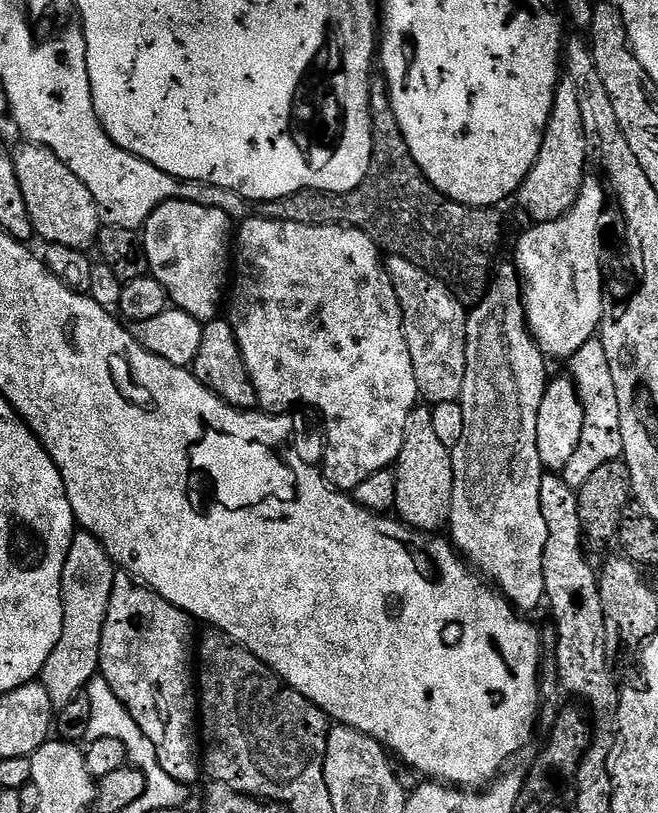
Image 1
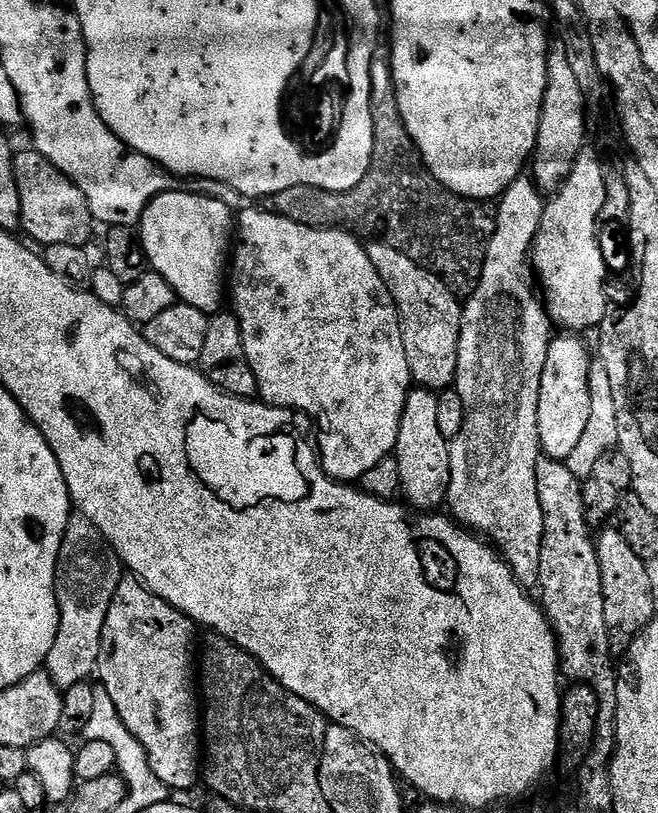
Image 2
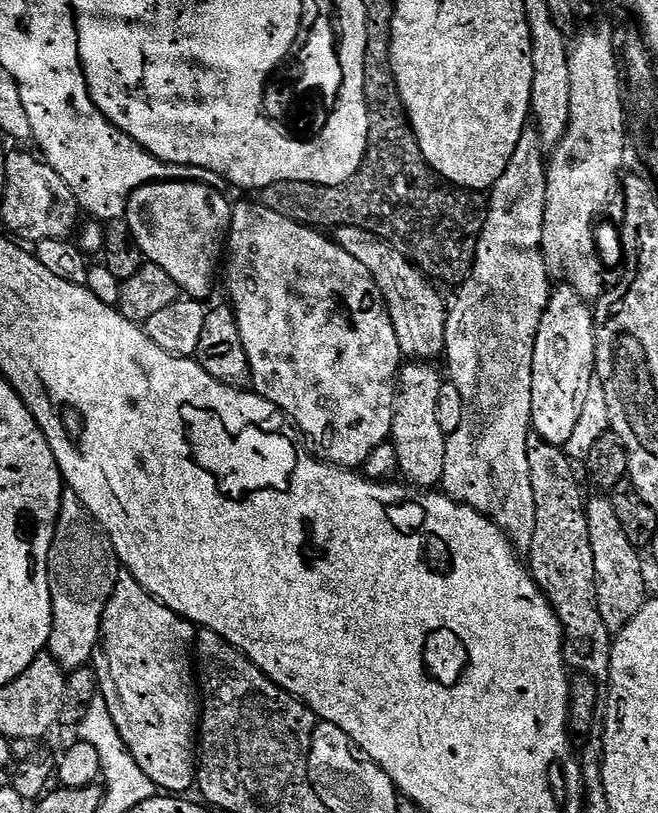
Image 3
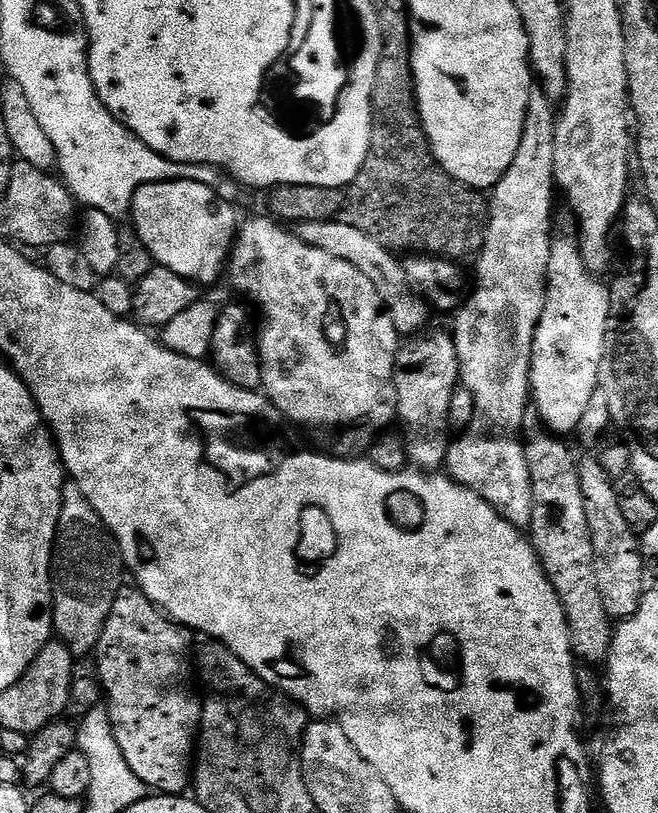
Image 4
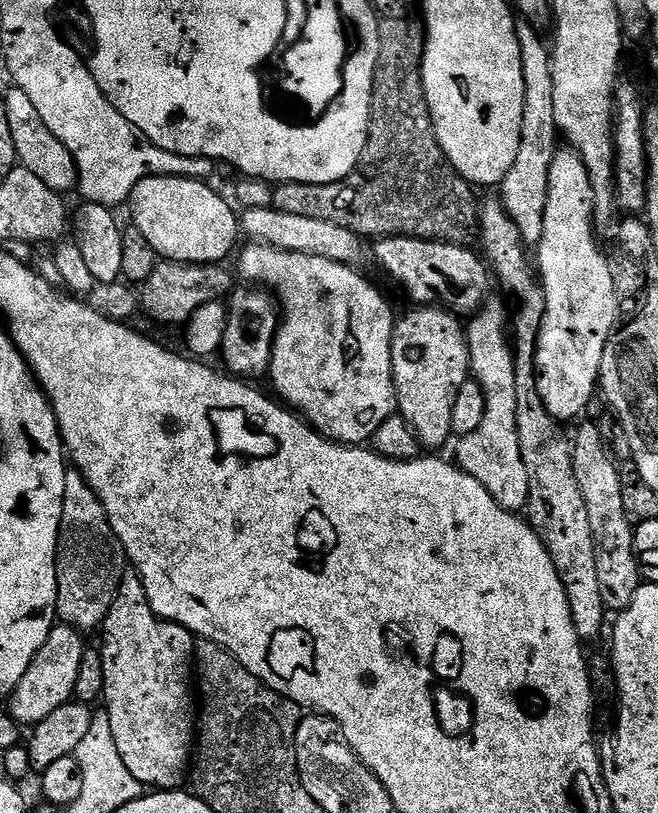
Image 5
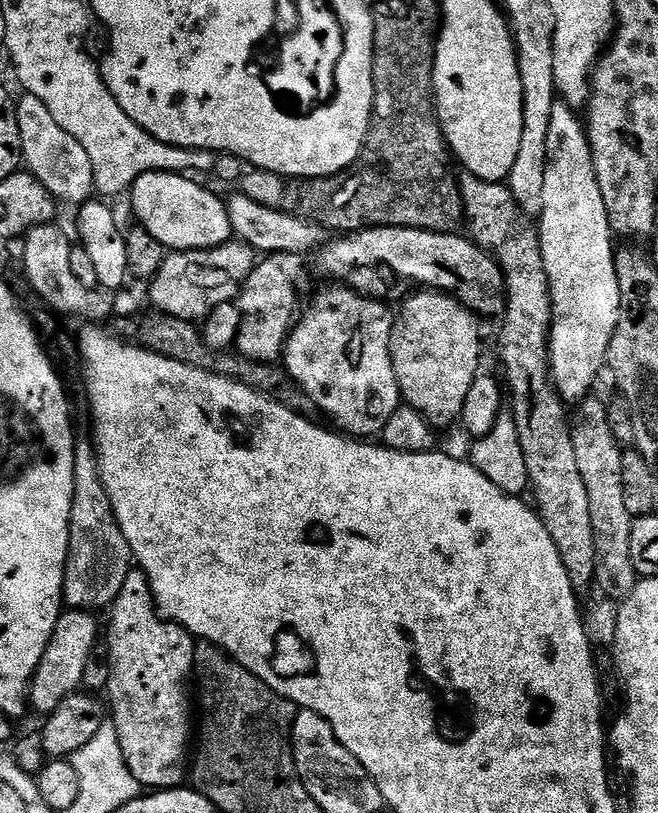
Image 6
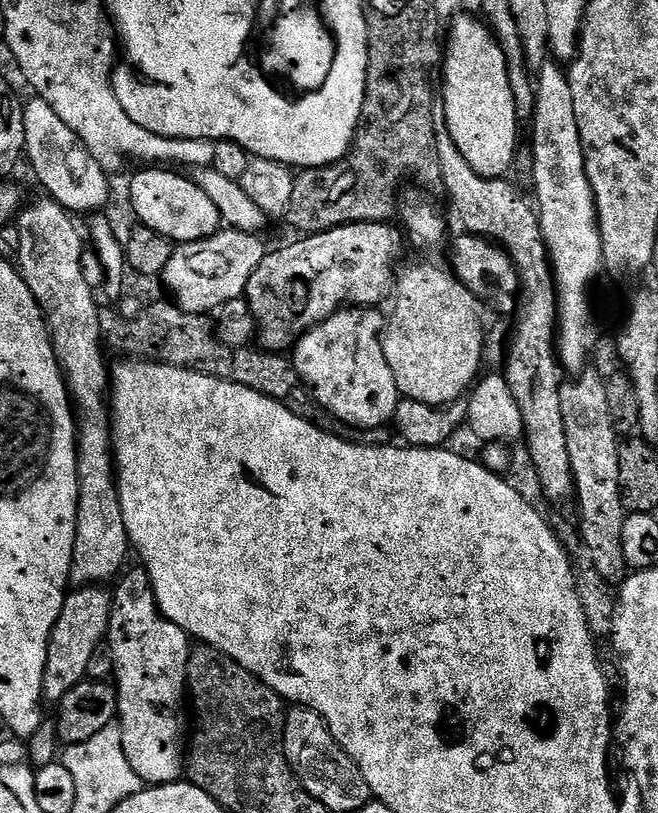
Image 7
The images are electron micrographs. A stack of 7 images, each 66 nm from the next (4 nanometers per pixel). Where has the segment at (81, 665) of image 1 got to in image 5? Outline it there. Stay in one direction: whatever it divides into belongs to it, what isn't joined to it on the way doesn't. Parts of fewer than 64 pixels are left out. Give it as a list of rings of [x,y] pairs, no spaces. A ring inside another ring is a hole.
[[[69,471],[62,502],[60,537],[56,547],[57,617],[63,623],[79,628],[81,633],[89,634],[95,628],[97,631],[110,614],[110,606],[114,606],[114,598],[118,594],[124,573],[129,568],[128,556],[110,526],[98,494],[94,494],[80,471]]]

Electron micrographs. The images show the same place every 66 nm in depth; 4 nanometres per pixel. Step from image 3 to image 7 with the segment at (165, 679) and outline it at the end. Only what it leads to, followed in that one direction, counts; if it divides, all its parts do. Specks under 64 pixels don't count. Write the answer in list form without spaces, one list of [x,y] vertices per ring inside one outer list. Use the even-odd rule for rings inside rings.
[[[136,566],[133,572],[125,571],[115,581],[112,597],[112,615],[108,617],[108,635],[106,637],[107,647],[112,653],[112,667],[114,669],[114,687],[118,698],[118,723],[122,734],[122,750],[126,754],[126,762],[134,766],[134,774],[144,781],[145,785],[155,786],[157,784],[174,784],[185,775],[186,772],[186,732],[184,736],[184,724],[180,721],[180,715],[184,712],[184,696],[186,700],[186,689],[188,686],[188,653],[190,651],[190,637],[187,632],[182,631],[174,622],[170,622],[160,613],[160,607],[156,604],[156,595],[152,589],[152,583],[148,573],[143,567]]]

